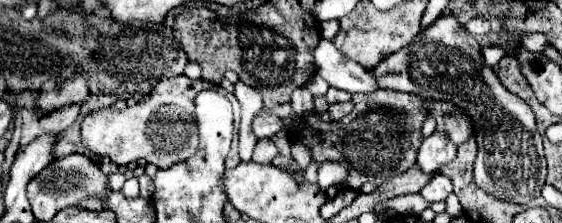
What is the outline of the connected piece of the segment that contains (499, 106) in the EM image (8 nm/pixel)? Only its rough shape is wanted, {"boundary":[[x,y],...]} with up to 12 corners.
{"boundary":[[439,16],[373,70],[475,118],[475,182],[533,200],[533,110]]}

